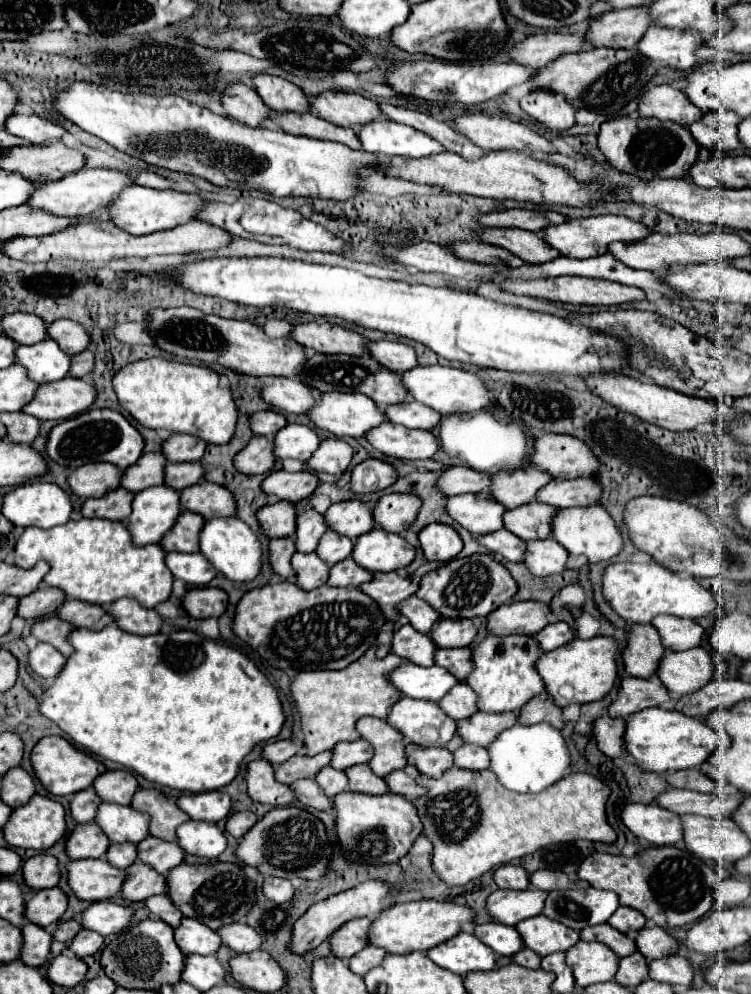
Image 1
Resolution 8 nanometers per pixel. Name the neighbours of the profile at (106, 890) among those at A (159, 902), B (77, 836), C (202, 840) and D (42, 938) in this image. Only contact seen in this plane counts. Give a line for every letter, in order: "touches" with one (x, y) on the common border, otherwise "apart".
A: apart
B: touches (88, 858)
C: apart
D: apart

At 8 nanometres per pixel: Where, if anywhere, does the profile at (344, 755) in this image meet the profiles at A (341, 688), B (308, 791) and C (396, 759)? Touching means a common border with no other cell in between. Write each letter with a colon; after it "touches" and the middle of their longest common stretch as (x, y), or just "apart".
A: touches (346, 741)
B: apart
C: touches (371, 746)

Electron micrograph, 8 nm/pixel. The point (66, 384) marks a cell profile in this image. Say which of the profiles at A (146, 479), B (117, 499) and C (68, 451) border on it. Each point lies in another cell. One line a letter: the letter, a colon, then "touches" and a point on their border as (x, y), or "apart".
A: apart
B: apart
C: touches (76, 414)

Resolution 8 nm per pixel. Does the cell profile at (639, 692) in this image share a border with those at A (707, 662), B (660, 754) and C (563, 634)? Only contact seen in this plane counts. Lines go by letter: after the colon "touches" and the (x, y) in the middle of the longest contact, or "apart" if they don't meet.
A: touches (662, 682)
B: touches (642, 710)
C: apart

